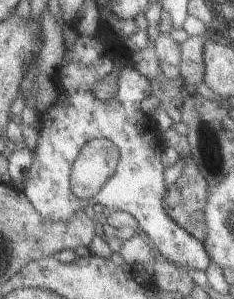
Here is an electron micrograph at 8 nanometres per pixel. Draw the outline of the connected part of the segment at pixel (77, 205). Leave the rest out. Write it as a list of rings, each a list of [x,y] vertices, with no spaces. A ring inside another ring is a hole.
[[[68,26],[70,33],[64,44],[64,51],[61,62],[59,63],[60,78],[59,93],[65,97],[65,103],[57,103],[57,100],[41,114],[40,127],[38,129],[38,139],[35,149],[32,151],[32,161],[29,168],[26,170],[26,179],[22,188],[22,193],[27,197],[30,205],[40,214],[45,220],[50,221],[66,221],[72,214],[77,211],[83,211],[85,206],[91,204],[101,204],[103,207],[111,208],[113,211],[123,210],[127,214],[131,214],[137,221],[143,238],[150,242],[153,251],[159,254],[168,263],[173,263],[181,268],[193,270],[205,270],[209,266],[209,255],[205,252],[202,242],[188,235],[176,222],[173,222],[165,207],[162,205],[163,195],[165,194],[166,184],[163,180],[163,166],[160,161],[160,154],[163,145],[166,143],[162,139],[162,135],[157,134],[157,127],[152,118],[143,113],[140,109],[139,102],[149,96],[151,89],[150,84],[145,77],[139,75],[133,66],[130,64],[122,66],[116,75],[116,91],[115,96],[107,102],[97,100],[91,92],[91,87],[97,80],[101,80],[103,76],[113,70],[113,62],[107,61],[105,54],[109,56],[111,48],[123,48],[121,42],[107,32],[105,36],[85,36],[74,32]],[[91,139],[106,139],[111,141],[118,150],[119,158],[116,164],[116,171],[113,174],[113,179],[106,182],[97,191],[97,194],[90,199],[78,199],[71,191],[69,191],[70,166],[77,158],[81,147]]]

